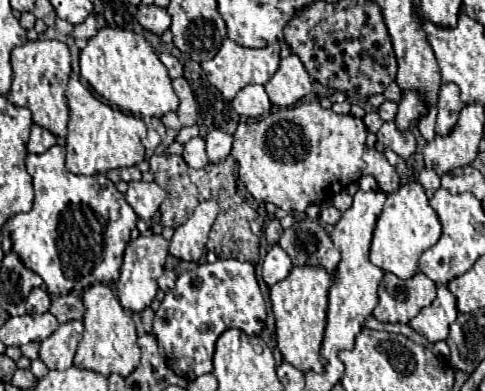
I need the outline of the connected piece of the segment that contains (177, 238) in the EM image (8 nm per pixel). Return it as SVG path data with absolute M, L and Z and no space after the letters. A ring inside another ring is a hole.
M201 201L193 215L175 229L175 235L169 241L169 253L183 261L199 261L205 253L209 229L213 227L217 213L219 205L215 201Z

